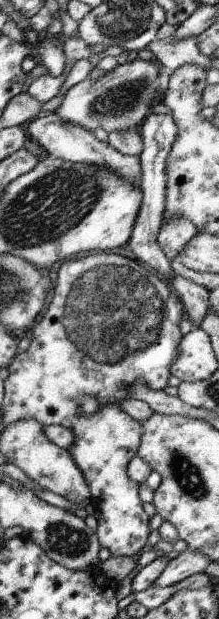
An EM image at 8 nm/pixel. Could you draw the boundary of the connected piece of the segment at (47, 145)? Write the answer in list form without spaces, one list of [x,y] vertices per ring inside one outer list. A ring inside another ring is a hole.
[[[56,112],[42,114],[36,119],[28,122],[25,126],[30,139],[34,139],[42,149],[45,149],[49,157],[61,158],[71,163],[90,163],[90,165],[100,165],[106,169],[116,170],[116,175],[120,175],[124,181],[132,181],[140,185],[142,177],[141,160],[138,156],[122,155],[112,148],[106,141],[100,141],[92,131],[80,127],[76,123],[63,121],[56,115]]]

